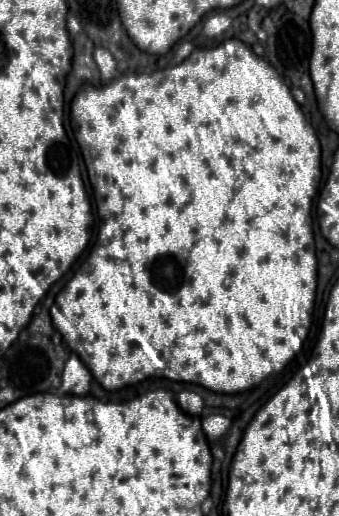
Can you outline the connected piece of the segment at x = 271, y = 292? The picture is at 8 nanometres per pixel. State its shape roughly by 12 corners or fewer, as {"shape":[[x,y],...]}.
{"shape":[[240,39],[72,99],[54,327],[238,393],[312,323],[320,143]]}

